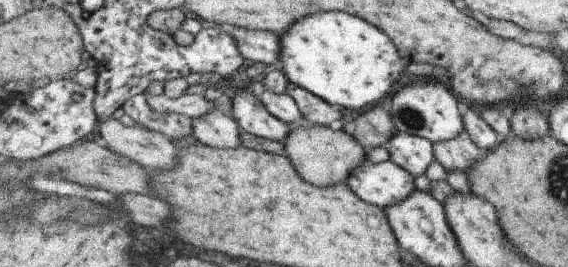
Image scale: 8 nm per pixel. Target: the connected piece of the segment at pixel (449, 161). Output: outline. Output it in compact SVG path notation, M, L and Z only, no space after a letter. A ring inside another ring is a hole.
M465 130L458 138L434 146L436 160L449 172L460 170L467 174L467 171L486 158L486 152L475 145Z

